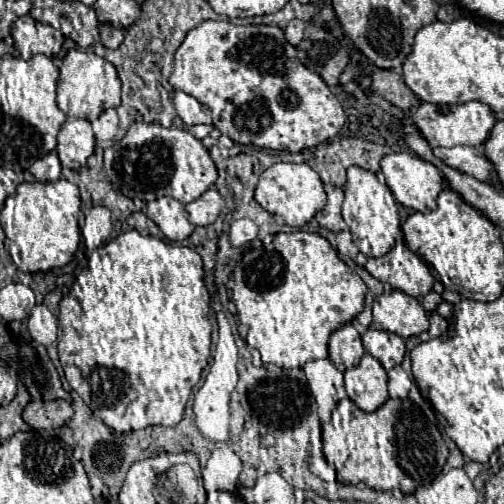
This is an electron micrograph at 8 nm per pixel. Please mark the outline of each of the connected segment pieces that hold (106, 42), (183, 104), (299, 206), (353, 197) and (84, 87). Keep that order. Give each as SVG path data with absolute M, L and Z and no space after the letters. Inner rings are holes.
M101 24L99 32L101 32L101 44L105 48L117 48L123 42L123 30L121 28L115 28L115 26L109 26L109 24Z
M185 92L175 94L175 110L187 128L195 124L211 124L211 110Z
M275 164L271 168L267 168L261 178L259 184L255 188L255 200L269 212L269 214L277 214L285 220L287 226L293 228L301 228L305 226L319 210L323 210L325 206L325 190L323 190L323 182L319 178L319 174L309 168L307 164Z
M351 166L347 170L347 184L345 184L345 202L343 202L343 220L349 226L353 234L353 242L367 258L379 258L385 256L397 236L401 234L399 228L399 206L391 190L381 184L377 174L363 170L359 166Z
M69 50L63 58L58 79L56 102L69 118L85 118L93 122L103 110L117 108L121 104L121 80L115 66L91 50Z

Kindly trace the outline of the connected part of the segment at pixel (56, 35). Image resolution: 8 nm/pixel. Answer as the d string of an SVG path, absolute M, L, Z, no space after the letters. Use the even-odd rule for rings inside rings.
M21 16L13 22L11 28L15 48L23 60L29 60L33 54L57 55L63 46L65 37L60 30L47 24L39 24L31 16Z

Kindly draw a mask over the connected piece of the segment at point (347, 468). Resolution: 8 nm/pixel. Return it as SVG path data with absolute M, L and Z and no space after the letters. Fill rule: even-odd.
M349 394L337 404L331 420L323 424L323 452L329 464L337 470L337 482L341 484L367 484L373 490L401 490L411 494L415 488L429 484L443 468L447 460L447 446L439 434L439 430L423 416L421 408L411 400L393 400L389 398L379 410L367 414L359 410Z

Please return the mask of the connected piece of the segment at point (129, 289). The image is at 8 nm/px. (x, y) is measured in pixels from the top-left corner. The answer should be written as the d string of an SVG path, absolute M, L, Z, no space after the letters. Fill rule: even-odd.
M129 230L94 250L88 257L87 270L81 272L81 276L75 278L69 294L63 296L59 302L59 330L57 334L57 350L63 372L71 388L83 398L83 402L91 408L93 416L103 420L109 428L115 432L133 432L143 430L147 426L159 424L159 426L175 426L183 418L183 410L187 404L187 398L191 396L193 386L199 382L203 368L209 362L211 354L211 332L213 326L209 322L209 294L203 284L203 262L201 256L187 248L187 246L175 246L155 236L141 236L137 230Z

